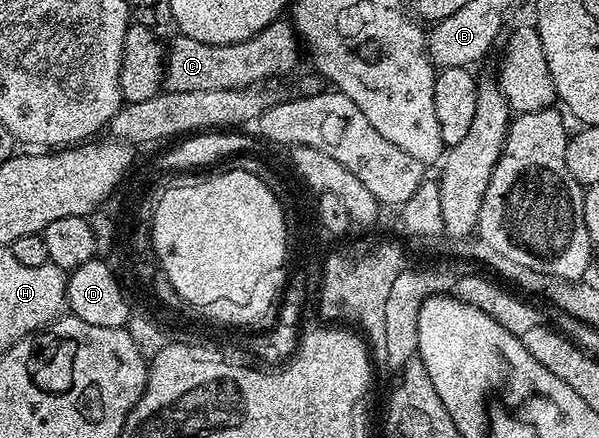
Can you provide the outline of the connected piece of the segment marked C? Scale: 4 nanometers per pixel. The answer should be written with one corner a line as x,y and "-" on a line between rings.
288,21
274,22
246,41
226,45
194,41
194,37
179,33
173,35
173,39
166,43
164,87
178,93
206,89
252,89
267,84
264,83
267,79
290,74
300,59
300,51
302,55
301,40
295,27

